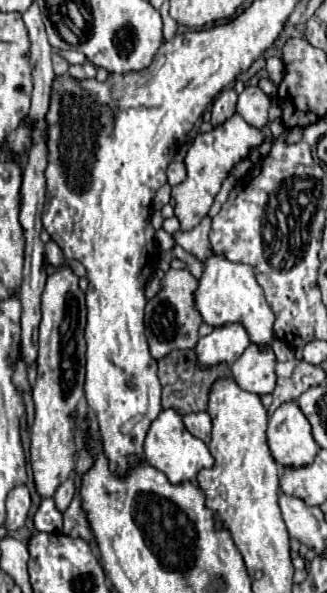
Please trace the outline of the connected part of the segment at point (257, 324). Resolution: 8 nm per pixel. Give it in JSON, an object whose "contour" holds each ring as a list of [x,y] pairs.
{"contour":[[[211,255],[203,263],[203,277],[201,277],[197,293],[195,293],[195,305],[197,305],[203,321],[211,327],[239,323],[247,329],[253,345],[271,347],[271,343],[275,341],[275,337],[273,337],[275,317],[265,301],[263,289],[257,283],[251,265],[231,263],[219,255]]]}

